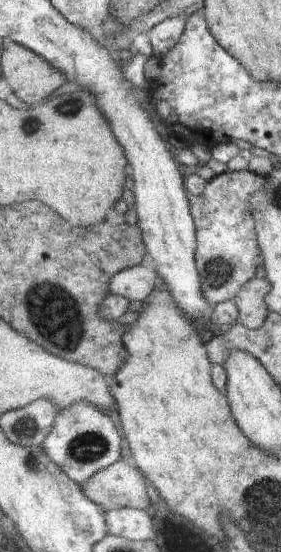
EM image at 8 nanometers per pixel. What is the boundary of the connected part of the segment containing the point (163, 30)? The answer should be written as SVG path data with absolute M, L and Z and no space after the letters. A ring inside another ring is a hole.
M185 16L168 18L152 28L148 33L153 54L157 58L165 58L185 34L188 19Z

